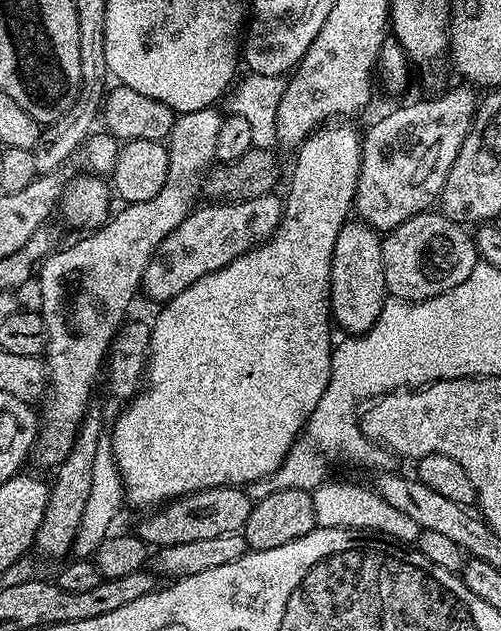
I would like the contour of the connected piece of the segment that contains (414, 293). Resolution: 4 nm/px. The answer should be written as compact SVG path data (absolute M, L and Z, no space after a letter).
M427 212L412 216L389 231L382 238L387 295L403 302L423 302L468 280L480 255L471 231L469 234L466 230L469 229L463 223L453 222L441 212Z

